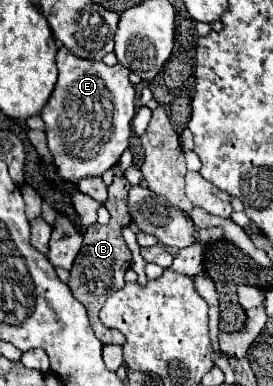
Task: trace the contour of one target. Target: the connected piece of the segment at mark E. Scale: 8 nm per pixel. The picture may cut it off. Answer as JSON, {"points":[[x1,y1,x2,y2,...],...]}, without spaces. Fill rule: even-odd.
{"points":[[65,47,57,51,57,69,59,79,47,107,41,109,41,119,45,121,45,137,47,147,51,151,53,163,57,165,57,173,63,181,77,185,83,177,101,177,107,169,115,167,121,153,129,147,129,139,133,137,131,121,135,117,135,87,129,81,129,69,123,65,109,67,103,61,89,61,71,55]]}

